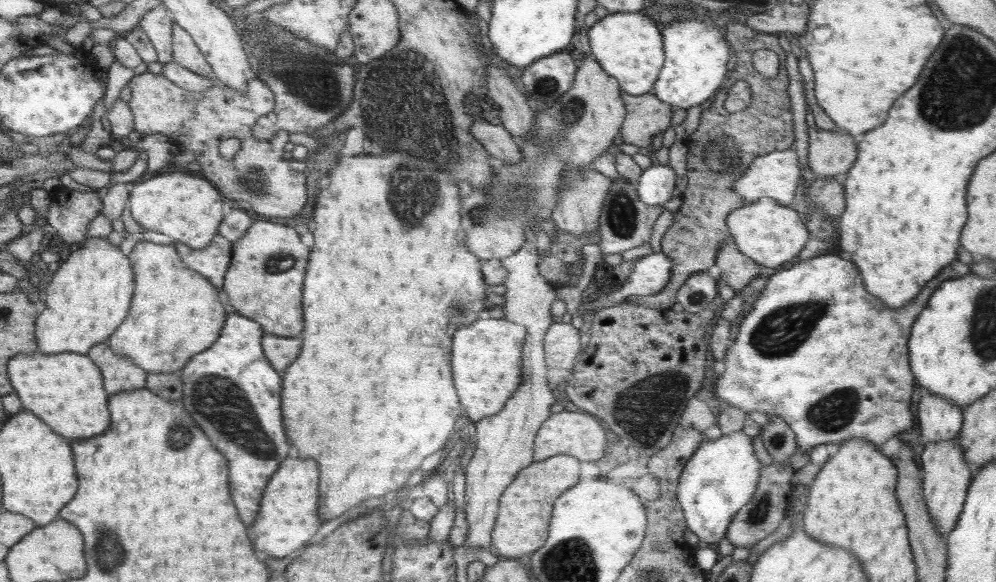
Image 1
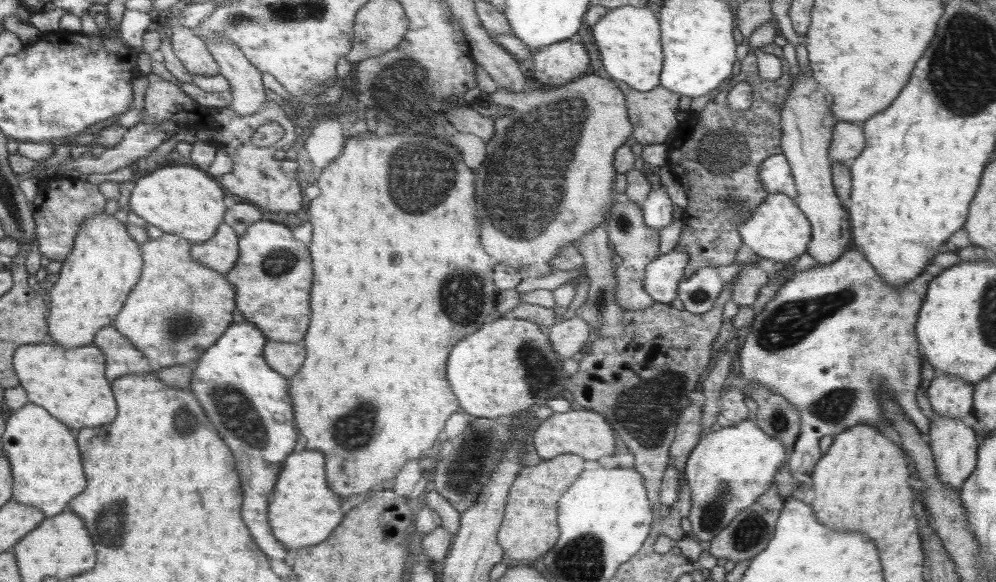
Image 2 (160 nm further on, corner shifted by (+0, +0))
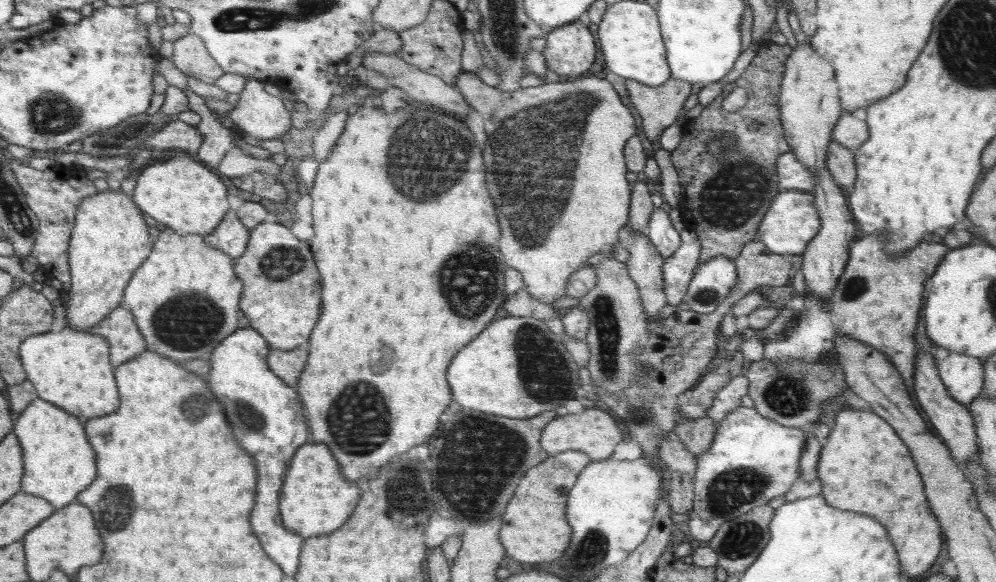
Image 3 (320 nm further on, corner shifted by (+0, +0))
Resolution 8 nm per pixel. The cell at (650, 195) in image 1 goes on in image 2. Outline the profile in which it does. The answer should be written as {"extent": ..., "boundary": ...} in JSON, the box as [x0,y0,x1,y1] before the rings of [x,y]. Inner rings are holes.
{"extent":[642,186,672,231],"boundary":[[[661,186],[658,189],[652,188],[647,194],[642,206],[644,223],[656,231],[660,231],[672,222],[672,201],[668,197],[666,189]]]}

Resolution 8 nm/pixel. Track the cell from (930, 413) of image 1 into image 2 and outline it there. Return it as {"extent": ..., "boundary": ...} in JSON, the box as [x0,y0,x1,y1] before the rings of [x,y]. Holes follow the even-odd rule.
{"extent":[927,374,974,419],"boundary":[[[937,374],[927,391],[931,407],[937,415],[962,419],[973,410],[974,386],[960,377]]]}

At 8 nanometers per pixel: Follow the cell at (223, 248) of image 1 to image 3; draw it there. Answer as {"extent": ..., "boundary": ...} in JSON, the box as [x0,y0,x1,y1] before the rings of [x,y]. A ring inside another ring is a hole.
{"extent":[204,211,251,260],"boundary":[[[236,211],[228,212],[219,227],[211,235],[206,235],[204,241],[215,249],[228,253],[232,260],[236,260],[247,250],[251,234],[247,226],[240,220]]]}

